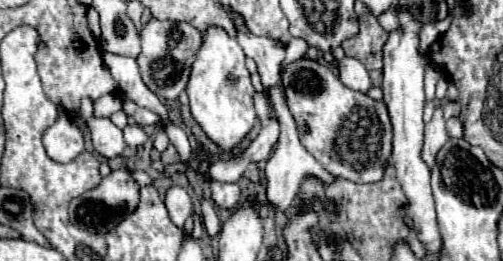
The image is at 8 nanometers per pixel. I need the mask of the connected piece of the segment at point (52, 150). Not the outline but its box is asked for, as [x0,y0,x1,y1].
[43,113,85,163]

